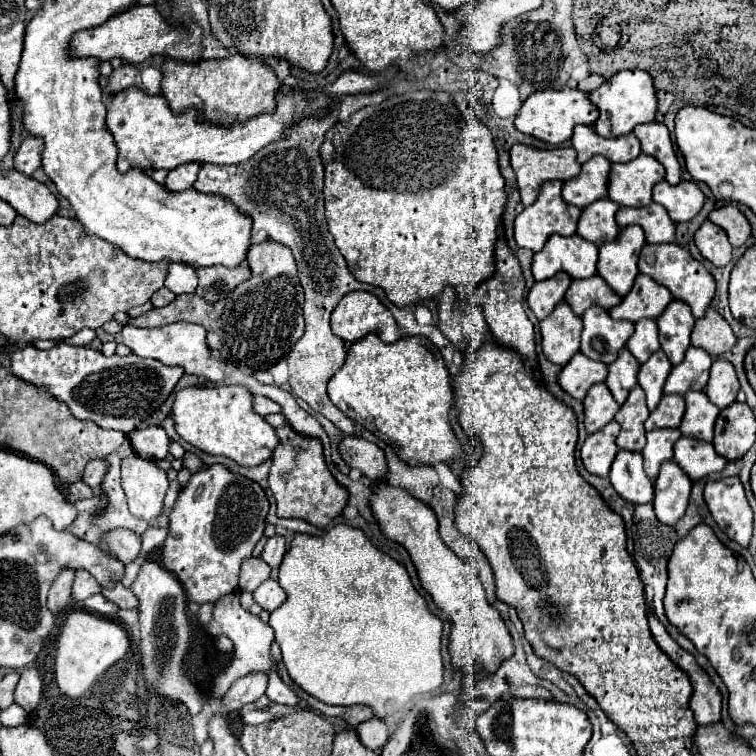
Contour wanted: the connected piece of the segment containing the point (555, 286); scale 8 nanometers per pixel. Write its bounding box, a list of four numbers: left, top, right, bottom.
[527,273,571,321]

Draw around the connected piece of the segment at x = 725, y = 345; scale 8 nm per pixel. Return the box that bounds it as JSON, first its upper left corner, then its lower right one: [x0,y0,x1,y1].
[691,307,737,357]

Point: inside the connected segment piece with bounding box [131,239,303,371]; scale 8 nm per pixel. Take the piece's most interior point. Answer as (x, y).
(256, 326)

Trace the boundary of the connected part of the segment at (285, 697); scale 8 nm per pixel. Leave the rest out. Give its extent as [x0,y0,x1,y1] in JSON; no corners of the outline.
[265,669,301,706]

